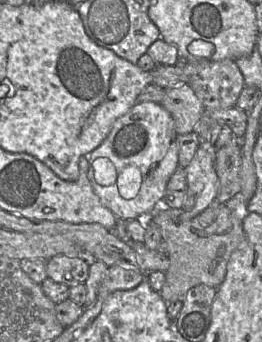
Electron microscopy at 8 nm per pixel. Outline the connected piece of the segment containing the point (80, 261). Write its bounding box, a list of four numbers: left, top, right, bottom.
[46,255,90,287]

